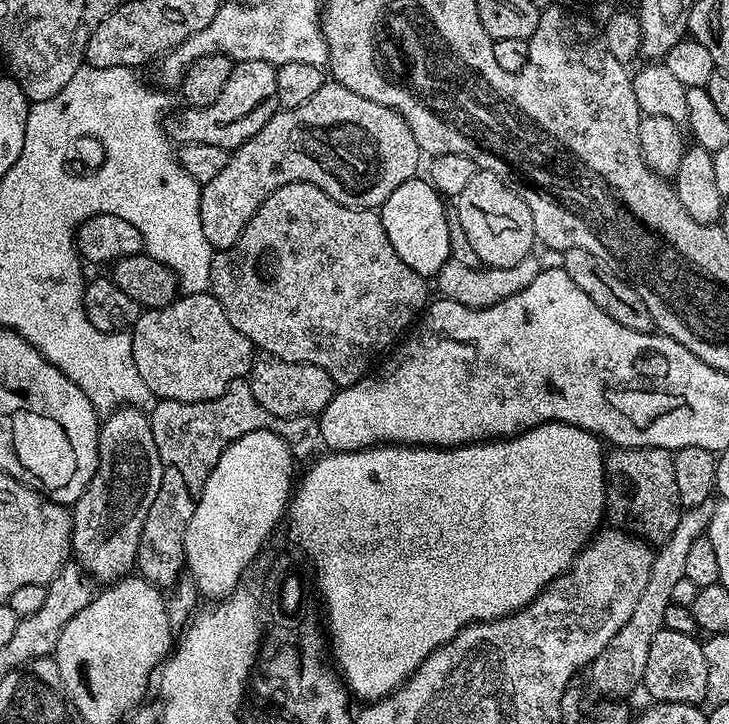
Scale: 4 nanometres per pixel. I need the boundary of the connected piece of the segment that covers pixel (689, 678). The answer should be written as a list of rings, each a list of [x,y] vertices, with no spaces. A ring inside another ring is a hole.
[[[661,628],[650,642],[650,655],[646,658],[646,674],[642,685],[653,701],[665,704],[703,705],[706,701],[706,654],[704,645],[692,634],[678,634],[678,630]]]

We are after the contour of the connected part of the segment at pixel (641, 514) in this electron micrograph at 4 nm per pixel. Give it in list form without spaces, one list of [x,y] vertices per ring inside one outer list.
[[[613,447],[604,457],[604,489],[603,503],[606,505],[606,516],[613,525],[624,526],[629,520],[632,524],[640,524],[634,529],[639,539],[652,546],[665,543],[674,534],[674,526],[680,521],[678,505],[678,482],[674,482],[673,453],[666,448],[617,448]]]

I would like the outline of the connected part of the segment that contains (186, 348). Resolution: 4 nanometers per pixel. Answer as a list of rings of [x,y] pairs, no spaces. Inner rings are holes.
[[[208,290],[188,295],[180,294],[165,308],[141,311],[130,329],[130,335],[134,350],[134,366],[138,366],[138,374],[152,391],[153,397],[162,400],[178,402],[213,400],[228,389],[230,382],[243,380],[252,371],[254,349],[250,338],[246,338],[242,330],[234,330],[230,318],[226,318],[226,310],[222,310],[218,298]]]

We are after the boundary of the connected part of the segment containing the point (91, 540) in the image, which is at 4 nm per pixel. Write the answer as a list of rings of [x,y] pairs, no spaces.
[[[125,406],[103,417],[96,473],[71,509],[71,551],[93,581],[115,582],[133,571],[142,526],[162,482],[162,462],[158,446],[154,446],[152,421],[140,412],[139,407]]]

